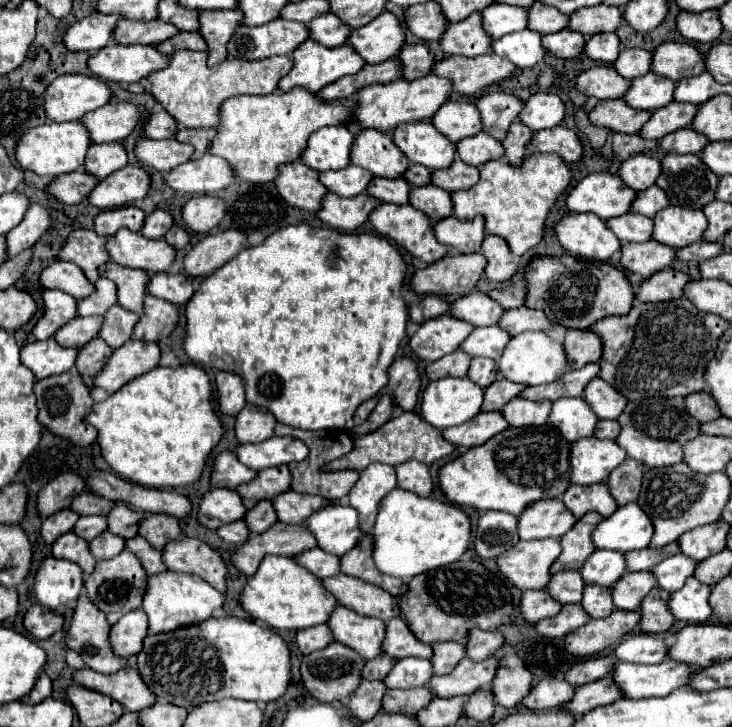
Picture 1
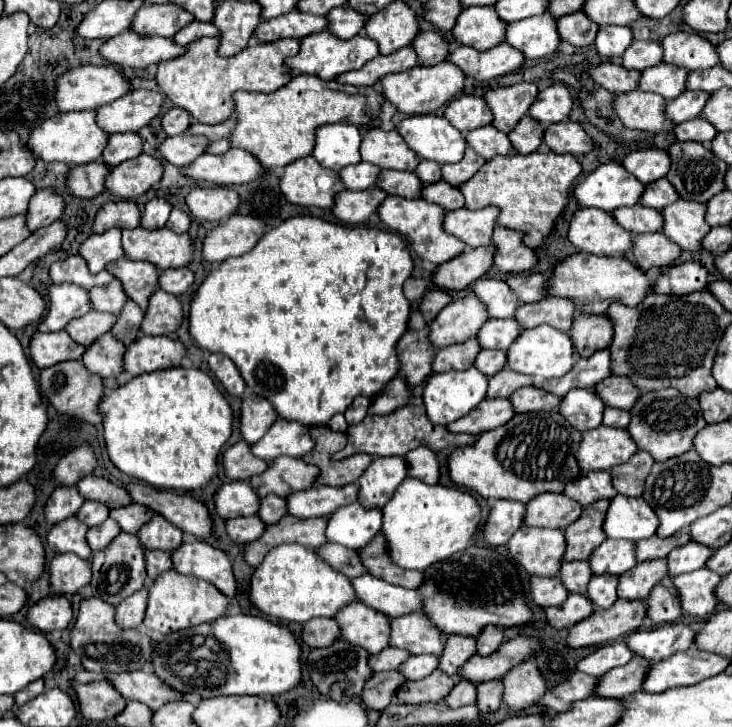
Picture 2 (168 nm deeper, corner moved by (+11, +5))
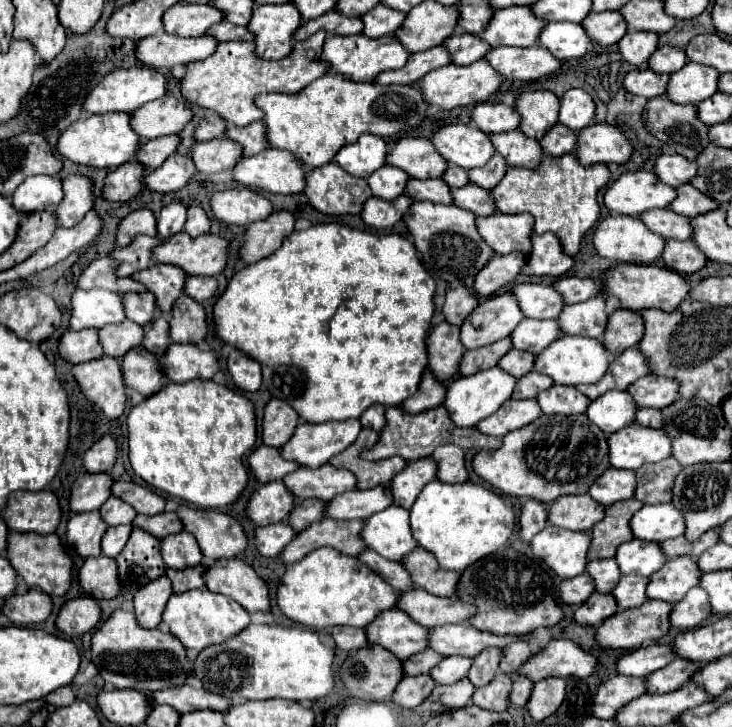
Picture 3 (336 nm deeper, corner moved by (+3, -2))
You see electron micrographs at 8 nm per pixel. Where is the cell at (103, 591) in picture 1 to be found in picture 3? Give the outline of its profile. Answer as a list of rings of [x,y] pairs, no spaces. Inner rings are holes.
[[[133,527],[133,533],[117,557],[119,565],[119,579],[123,589],[129,587],[143,587],[153,577],[161,577],[165,573],[165,563],[161,557],[161,539],[145,533],[143,529]]]

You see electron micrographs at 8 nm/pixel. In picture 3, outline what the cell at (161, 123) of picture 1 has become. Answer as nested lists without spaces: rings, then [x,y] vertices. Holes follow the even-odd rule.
[[[211,111],[205,119],[201,119],[201,123],[199,123],[197,131],[195,131],[195,137],[197,137],[197,141],[209,141],[209,139],[223,137],[225,131],[227,131],[225,119]]]

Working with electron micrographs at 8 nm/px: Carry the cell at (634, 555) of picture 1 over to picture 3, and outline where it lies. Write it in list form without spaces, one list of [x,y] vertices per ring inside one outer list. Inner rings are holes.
[[[677,537],[677,539],[663,541],[663,543],[661,543],[661,549],[663,549],[663,553],[665,553],[669,559],[673,559],[673,557],[679,557],[679,555],[689,555],[691,549],[693,549],[693,543],[685,541],[685,537],[681,537],[681,539]]]

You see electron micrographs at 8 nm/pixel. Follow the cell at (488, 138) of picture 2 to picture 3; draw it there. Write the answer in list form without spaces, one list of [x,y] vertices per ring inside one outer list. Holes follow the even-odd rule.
[[[507,131],[499,135],[491,135],[491,141],[497,153],[503,155],[511,167],[535,169],[535,165],[545,157],[539,141],[525,137],[521,131]]]

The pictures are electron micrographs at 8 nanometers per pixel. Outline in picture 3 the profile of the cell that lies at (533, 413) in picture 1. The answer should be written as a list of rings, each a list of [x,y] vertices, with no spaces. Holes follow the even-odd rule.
[[[553,385],[551,389],[539,393],[537,401],[545,415],[585,413],[591,403],[589,397],[585,397],[581,391],[577,391],[577,387],[571,385]]]

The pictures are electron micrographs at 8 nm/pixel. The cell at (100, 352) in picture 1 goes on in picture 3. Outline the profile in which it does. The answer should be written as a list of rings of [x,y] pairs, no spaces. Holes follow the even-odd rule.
[[[143,347],[129,351],[121,359],[125,385],[139,391],[145,397],[151,397],[153,393],[161,391],[161,387],[165,387],[169,379],[165,377],[165,373],[161,373],[161,369],[157,369],[157,361],[157,355],[149,353]]]

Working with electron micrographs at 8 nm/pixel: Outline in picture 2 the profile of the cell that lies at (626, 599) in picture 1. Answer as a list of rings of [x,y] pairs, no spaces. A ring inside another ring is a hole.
[[[649,560],[649,562],[637,562],[633,570],[627,570],[619,576],[617,596],[629,598],[629,600],[645,600],[651,592],[651,588],[667,574],[665,560]]]

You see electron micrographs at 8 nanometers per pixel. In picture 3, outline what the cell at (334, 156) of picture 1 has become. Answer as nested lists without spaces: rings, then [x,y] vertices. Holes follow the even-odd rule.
[[[365,133],[355,143],[345,145],[335,155],[335,161],[353,177],[367,179],[387,163],[387,143],[377,135]]]

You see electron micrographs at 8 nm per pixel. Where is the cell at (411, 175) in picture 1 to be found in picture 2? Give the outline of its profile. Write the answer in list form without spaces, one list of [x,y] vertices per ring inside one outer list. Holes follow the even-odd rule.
[[[421,160],[415,168],[415,174],[421,178],[421,182],[425,184],[433,184],[437,180],[441,180],[441,166],[437,162],[429,162],[429,160]]]

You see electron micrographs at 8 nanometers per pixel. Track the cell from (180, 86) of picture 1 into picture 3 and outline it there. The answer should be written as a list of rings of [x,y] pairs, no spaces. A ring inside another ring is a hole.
[[[319,31],[311,35],[305,41],[295,43],[295,49],[289,57],[281,61],[265,61],[255,55],[255,43],[237,43],[237,41],[225,41],[219,43],[217,51],[203,59],[201,63],[189,63],[187,73],[181,81],[181,93],[189,103],[197,103],[205,109],[211,109],[225,117],[225,121],[235,123],[239,127],[249,125],[257,119],[263,119],[265,113],[257,109],[255,97],[261,93],[287,93],[295,95],[301,89],[305,89],[311,81],[325,75],[329,69],[325,69],[325,61],[321,63],[321,45],[325,41],[327,33]]]

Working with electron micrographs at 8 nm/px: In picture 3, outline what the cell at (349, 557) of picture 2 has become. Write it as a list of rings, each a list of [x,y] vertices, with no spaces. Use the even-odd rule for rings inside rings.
[[[367,549],[359,555],[359,559],[363,563],[367,563],[373,571],[377,571],[393,589],[397,591],[409,591],[409,589],[415,589],[413,581],[409,581],[409,571],[403,569],[401,563],[397,561],[391,561],[391,559],[385,559],[381,557],[379,553],[375,553],[373,549]]]

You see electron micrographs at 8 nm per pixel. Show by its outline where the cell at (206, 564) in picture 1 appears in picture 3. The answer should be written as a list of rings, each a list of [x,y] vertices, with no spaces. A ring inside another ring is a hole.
[[[241,559],[217,561],[207,569],[205,585],[213,593],[221,593],[243,605],[249,613],[271,611],[269,585]]]

